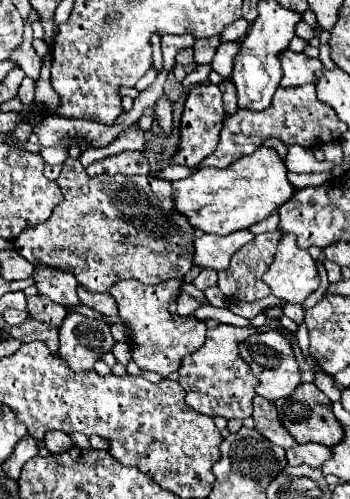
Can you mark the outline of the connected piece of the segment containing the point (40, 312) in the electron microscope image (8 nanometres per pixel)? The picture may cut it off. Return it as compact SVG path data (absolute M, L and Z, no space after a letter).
M28 297L28 315L36 321L60 327L64 317L68 315L68 309L64 309L62 305L56 305L54 301L48 301L48 297Z

